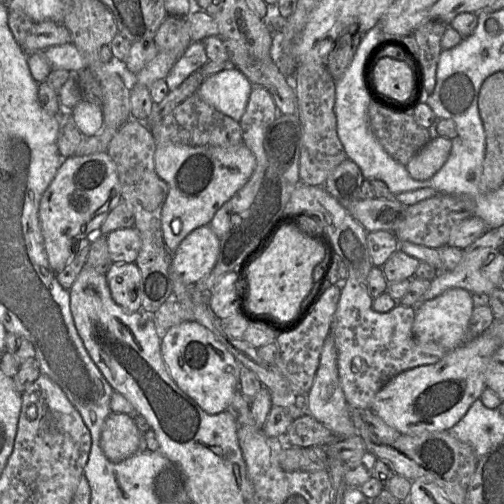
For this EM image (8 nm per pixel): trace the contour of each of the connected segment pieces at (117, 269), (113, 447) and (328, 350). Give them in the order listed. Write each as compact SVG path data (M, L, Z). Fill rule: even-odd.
M113 263L106 279L116 304L128 312L142 309L142 278L135 263Z
M112 412L103 424L100 446L111 462L119 463L138 452L139 438L132 416Z
M331 332L328 334L328 336L324 341L318 369L316 371L311 388L306 394L298 394L298 395L305 396L306 399L305 412L307 412L307 415L311 415L315 419L320 420L328 429L330 429L333 432L335 436L339 437L338 439L345 439L358 435L358 432L356 431L356 428L354 427L350 419L349 407L346 404L346 398L340 384L338 366L337 366L337 349L335 346L334 337Z

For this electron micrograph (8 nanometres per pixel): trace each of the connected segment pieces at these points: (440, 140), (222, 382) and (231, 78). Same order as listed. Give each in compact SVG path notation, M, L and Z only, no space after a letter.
M438 136L423 146L407 163L406 168L415 180L428 180L446 163L452 140Z
M195 321L180 323L162 334L161 355L173 381L206 413L226 410L239 389L241 364L214 334Z
M232 68L206 78L196 93L202 100L239 123L252 86L241 71Z

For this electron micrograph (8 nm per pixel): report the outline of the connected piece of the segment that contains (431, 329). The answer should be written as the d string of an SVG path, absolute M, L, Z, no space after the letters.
M451 288L441 295L415 307L413 334L420 342L435 342L450 351L470 340L469 321L474 310L472 293L462 288Z

